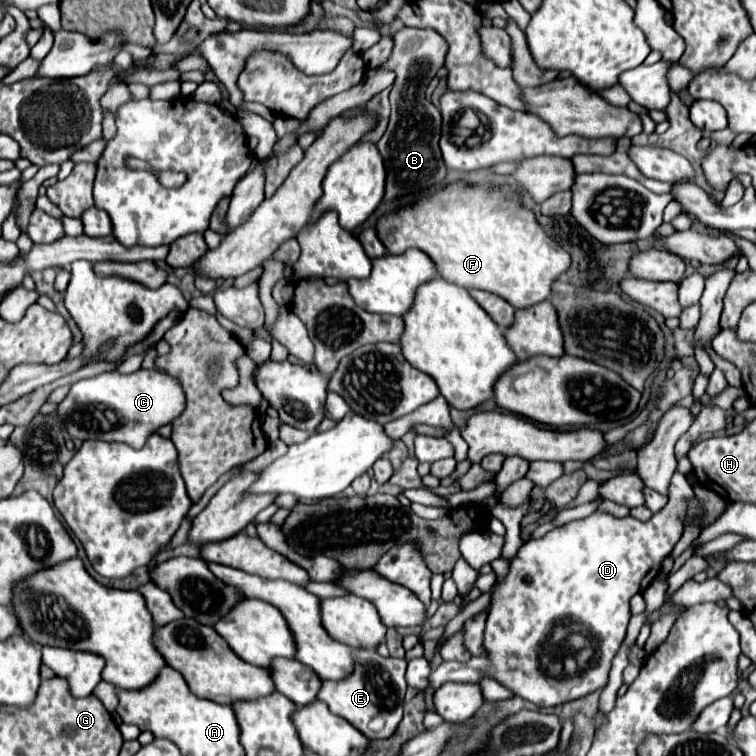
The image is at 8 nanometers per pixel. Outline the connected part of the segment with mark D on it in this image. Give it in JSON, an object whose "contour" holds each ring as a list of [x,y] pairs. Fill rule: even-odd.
{"contour":[[[674,473],[668,505],[660,513],[652,515],[648,523],[632,517],[618,519],[610,513],[596,511],[584,519],[556,527],[540,539],[524,543],[518,549],[516,557],[510,561],[506,577],[496,577],[496,583],[492,587],[490,613],[486,619],[482,643],[486,655],[472,657],[468,663],[444,661],[430,673],[430,685],[438,689],[450,679],[468,679],[470,683],[478,683],[482,677],[492,677],[514,695],[528,699],[538,707],[556,707],[560,703],[580,699],[606,685],[612,659],[626,637],[626,627],[632,615],[628,601],[632,595],[642,593],[658,575],[662,559],[674,549],[684,531],[684,515],[688,509],[688,501],[692,499],[694,491],[688,485],[686,477],[682,473]],[[576,655],[578,661],[572,663],[576,663],[578,675],[566,677],[564,663]]]}

